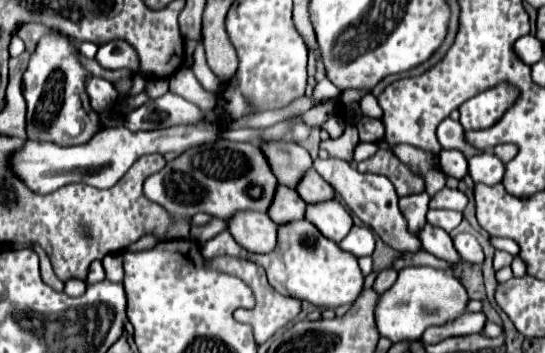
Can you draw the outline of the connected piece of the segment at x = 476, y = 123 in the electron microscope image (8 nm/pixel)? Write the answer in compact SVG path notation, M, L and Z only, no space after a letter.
M506 84L486 90L460 106L460 124L464 126L464 130L490 128L502 118L506 108L510 108L510 104L516 98L518 98L516 88Z

